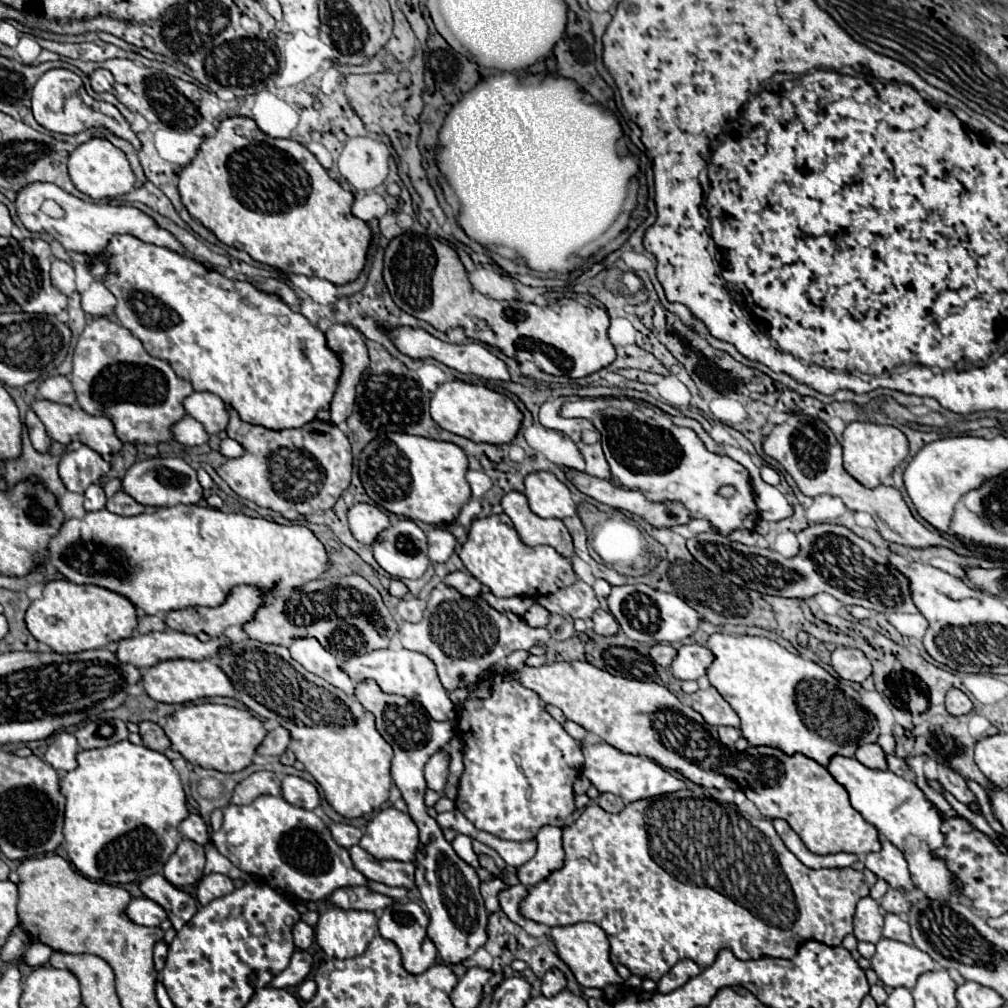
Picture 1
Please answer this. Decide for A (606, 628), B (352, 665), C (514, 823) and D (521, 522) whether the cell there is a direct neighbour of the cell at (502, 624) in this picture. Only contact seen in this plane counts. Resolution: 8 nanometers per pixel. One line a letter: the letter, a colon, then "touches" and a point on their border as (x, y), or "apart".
A: apart
B: touches (431, 662)
C: touches (497, 664)
D: apart

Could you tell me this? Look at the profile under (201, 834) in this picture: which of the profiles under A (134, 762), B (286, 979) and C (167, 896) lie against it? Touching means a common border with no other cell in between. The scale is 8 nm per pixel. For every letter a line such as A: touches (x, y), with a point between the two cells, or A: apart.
A: touches (179, 825)
B: apart
C: apart

